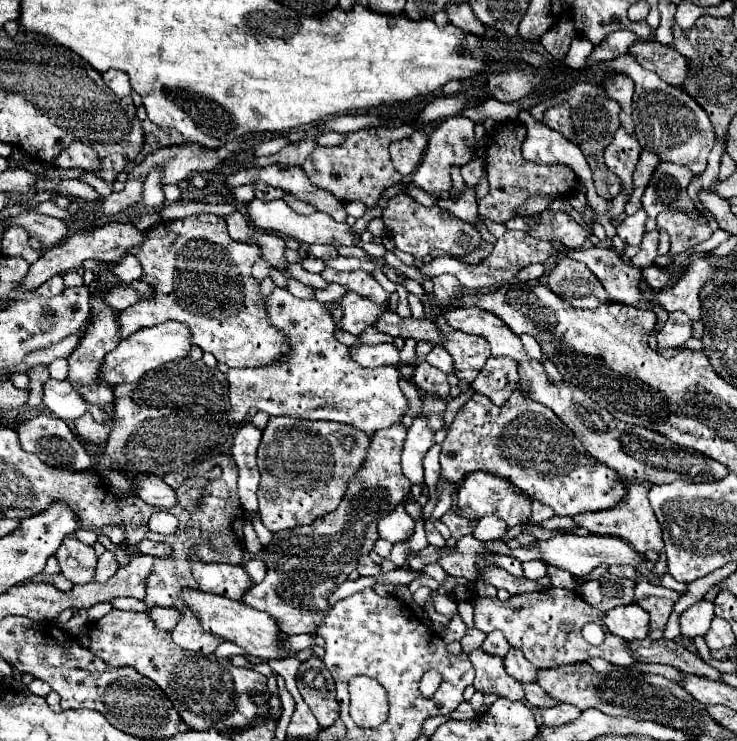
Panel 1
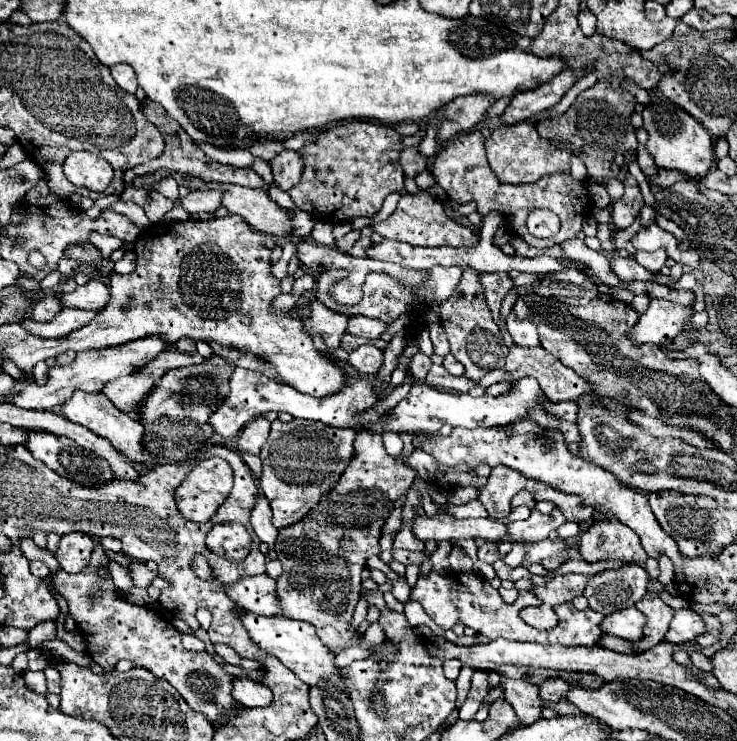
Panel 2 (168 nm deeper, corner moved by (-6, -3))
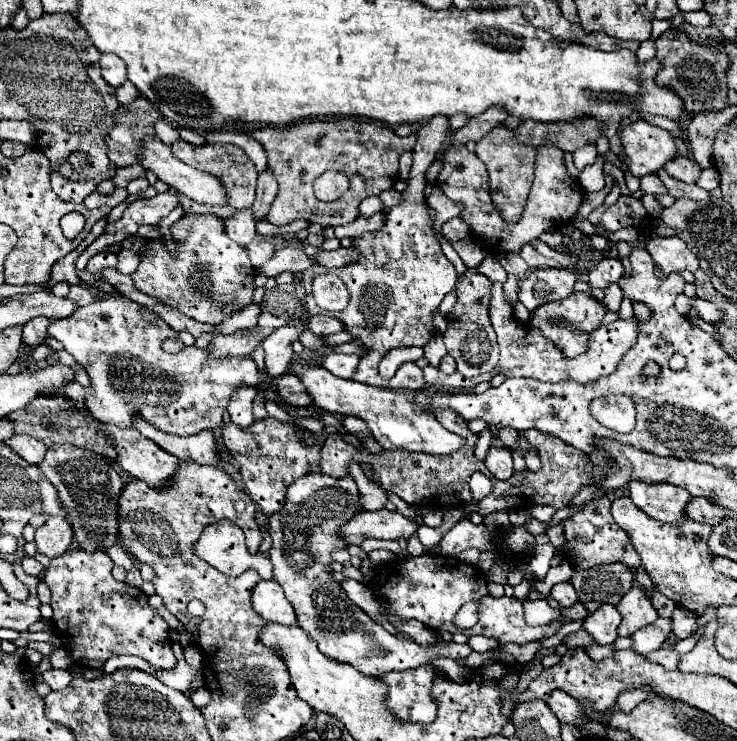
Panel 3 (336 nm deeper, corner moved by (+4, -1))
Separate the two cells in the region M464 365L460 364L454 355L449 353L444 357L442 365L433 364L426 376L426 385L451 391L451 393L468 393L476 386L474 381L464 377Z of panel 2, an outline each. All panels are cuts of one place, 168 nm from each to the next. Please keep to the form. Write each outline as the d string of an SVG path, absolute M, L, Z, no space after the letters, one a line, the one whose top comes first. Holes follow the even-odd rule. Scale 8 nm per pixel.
M451 353L444 357L444 363L441 366L444 366L452 376L462 376L464 374L464 365L460 364Z
M437 364L430 367L425 379L426 385L443 391L451 391L451 393L468 393L471 388L476 386L474 381L466 379L464 375L452 376L444 366Z

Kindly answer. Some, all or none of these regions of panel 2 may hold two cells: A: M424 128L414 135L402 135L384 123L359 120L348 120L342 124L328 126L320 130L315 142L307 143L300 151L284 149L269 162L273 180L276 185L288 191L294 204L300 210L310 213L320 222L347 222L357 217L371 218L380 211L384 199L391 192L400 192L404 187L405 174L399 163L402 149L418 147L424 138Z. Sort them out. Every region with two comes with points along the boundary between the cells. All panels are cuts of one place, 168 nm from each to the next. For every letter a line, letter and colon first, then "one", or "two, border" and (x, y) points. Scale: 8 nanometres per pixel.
A: two, border (300, 151), (299, 154), (302, 158), (301, 177), (289, 191)

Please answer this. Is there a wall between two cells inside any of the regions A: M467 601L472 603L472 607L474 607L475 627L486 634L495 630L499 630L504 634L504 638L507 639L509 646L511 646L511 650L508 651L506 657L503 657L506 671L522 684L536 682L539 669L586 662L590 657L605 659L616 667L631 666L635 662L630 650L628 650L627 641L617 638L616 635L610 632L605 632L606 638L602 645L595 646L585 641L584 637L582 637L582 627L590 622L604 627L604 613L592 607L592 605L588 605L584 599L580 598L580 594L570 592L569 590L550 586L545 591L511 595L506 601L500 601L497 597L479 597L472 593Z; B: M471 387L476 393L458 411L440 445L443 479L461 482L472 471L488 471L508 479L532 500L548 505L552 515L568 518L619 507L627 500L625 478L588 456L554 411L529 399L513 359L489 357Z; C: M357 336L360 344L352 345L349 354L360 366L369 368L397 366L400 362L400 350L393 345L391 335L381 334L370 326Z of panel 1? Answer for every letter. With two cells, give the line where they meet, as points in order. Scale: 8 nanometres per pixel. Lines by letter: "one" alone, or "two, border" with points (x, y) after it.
A: two, border (511, 648), (515, 647), (518, 649), (539, 668)
B: two, border (476, 393), (483, 394), (496, 405), (502, 404), (515, 390), (528, 398)
C: two, border (392, 342), (379, 342), (371, 345), (360, 344)

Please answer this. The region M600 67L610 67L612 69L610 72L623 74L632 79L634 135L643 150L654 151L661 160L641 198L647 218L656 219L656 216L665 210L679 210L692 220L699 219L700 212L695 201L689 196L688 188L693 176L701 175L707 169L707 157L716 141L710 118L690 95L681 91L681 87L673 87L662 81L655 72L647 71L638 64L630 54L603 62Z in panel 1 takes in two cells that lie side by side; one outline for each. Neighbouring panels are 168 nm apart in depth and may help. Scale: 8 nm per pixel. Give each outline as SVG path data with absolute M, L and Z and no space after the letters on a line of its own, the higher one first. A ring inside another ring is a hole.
M630 54L621 55L612 61L603 62L600 67L610 67L612 73L626 75L634 83L632 99L632 120L635 124L635 137L643 150L654 151L661 162L684 166L693 176L701 175L707 169L713 143L716 141L712 123L705 111L690 97L656 75L647 71Z
M660 162L641 198L647 218L656 219L665 210L679 210L692 220L699 219L700 212L688 193L692 181L693 174L688 168Z

